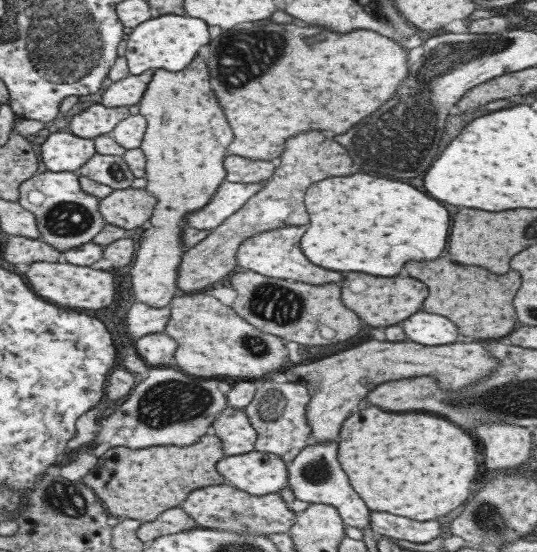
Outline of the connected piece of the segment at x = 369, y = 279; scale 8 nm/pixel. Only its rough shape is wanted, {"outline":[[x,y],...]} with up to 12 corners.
{"outline":[[346,274],[344,306],[370,326],[414,314],[428,290],[414,278]]}

